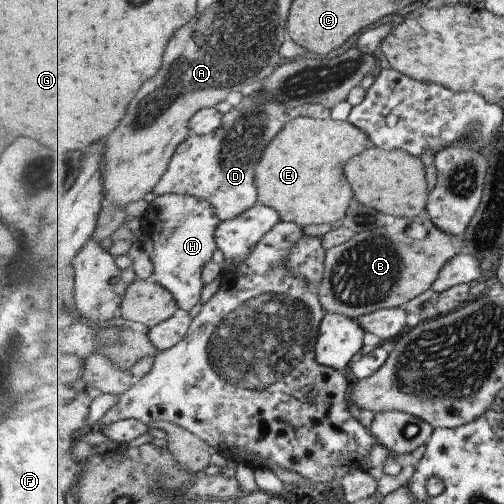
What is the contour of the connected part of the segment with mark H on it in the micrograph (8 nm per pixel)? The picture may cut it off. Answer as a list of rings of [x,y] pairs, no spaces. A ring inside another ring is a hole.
[[[175,193],[159,195],[154,201],[148,203],[141,222],[142,233],[145,234],[142,244],[154,262],[153,280],[167,287],[167,290],[174,294],[181,309],[186,312],[191,310],[193,306],[197,306],[201,302],[204,285],[202,274],[206,264],[213,258],[213,252],[219,249],[216,231],[223,220],[220,219],[216,208],[207,199]]]

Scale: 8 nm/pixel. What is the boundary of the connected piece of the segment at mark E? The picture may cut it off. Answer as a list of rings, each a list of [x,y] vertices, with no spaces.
[[[297,117],[289,121],[270,145],[266,146],[256,166],[258,202],[277,210],[283,221],[297,223],[303,228],[309,224],[335,224],[343,220],[353,200],[353,190],[344,171],[346,162],[349,158],[365,152],[367,144],[371,144],[368,134],[349,121],[336,121],[330,117]]]

